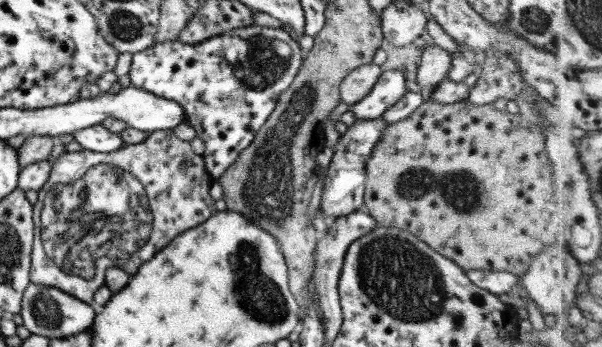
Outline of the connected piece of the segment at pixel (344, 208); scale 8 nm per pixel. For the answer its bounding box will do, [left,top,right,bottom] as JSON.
[319,118,387,223]

